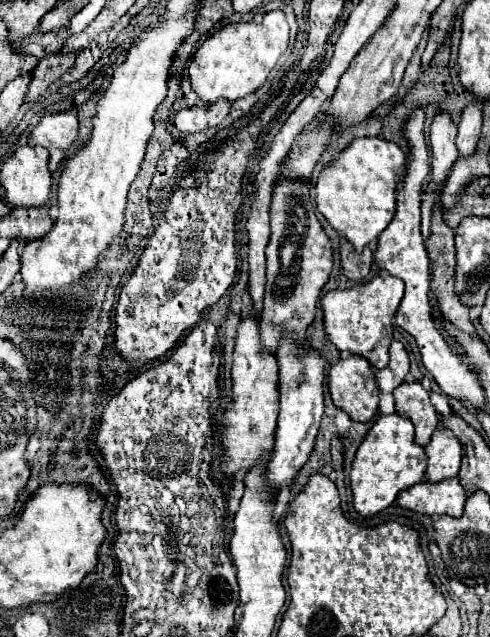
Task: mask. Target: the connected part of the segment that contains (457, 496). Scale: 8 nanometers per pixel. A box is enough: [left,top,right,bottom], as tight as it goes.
[397,479,467,517]

